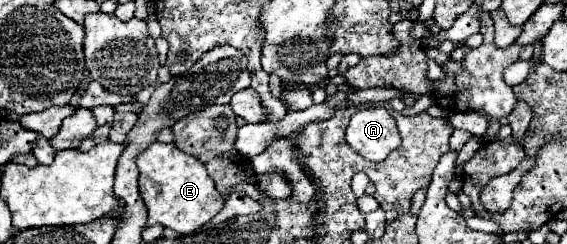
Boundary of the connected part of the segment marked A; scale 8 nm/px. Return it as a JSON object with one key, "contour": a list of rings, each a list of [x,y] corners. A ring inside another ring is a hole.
{"contour":[[[360,109],[346,127],[348,145],[370,161],[384,161],[400,143],[396,123],[384,109]]]}

